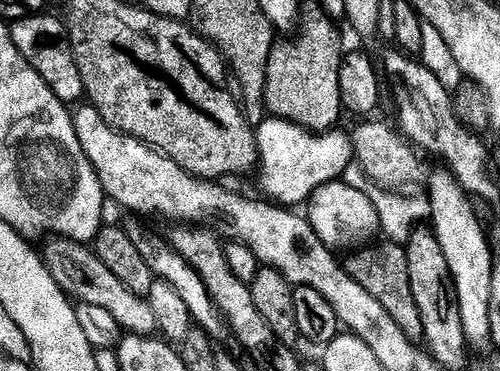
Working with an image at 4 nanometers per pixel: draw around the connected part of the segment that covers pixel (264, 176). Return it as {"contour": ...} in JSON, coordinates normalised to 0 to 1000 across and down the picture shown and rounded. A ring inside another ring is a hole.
{"contour":[[[542,313],[518,340],[514,410],[522,485],[546,515],[544,536],[562,555],[608,553],[632,507],[680,488],[710,431],[710,391],[692,356],[628,356],[600,334]]]}

